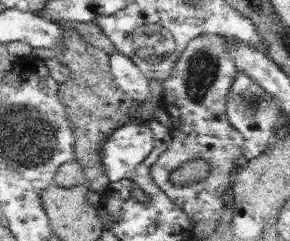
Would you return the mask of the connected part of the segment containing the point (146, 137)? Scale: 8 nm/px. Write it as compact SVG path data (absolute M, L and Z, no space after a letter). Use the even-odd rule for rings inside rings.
M128 120L118 127L101 148L103 171L109 182L137 175L139 164L151 153L154 145L150 125Z

